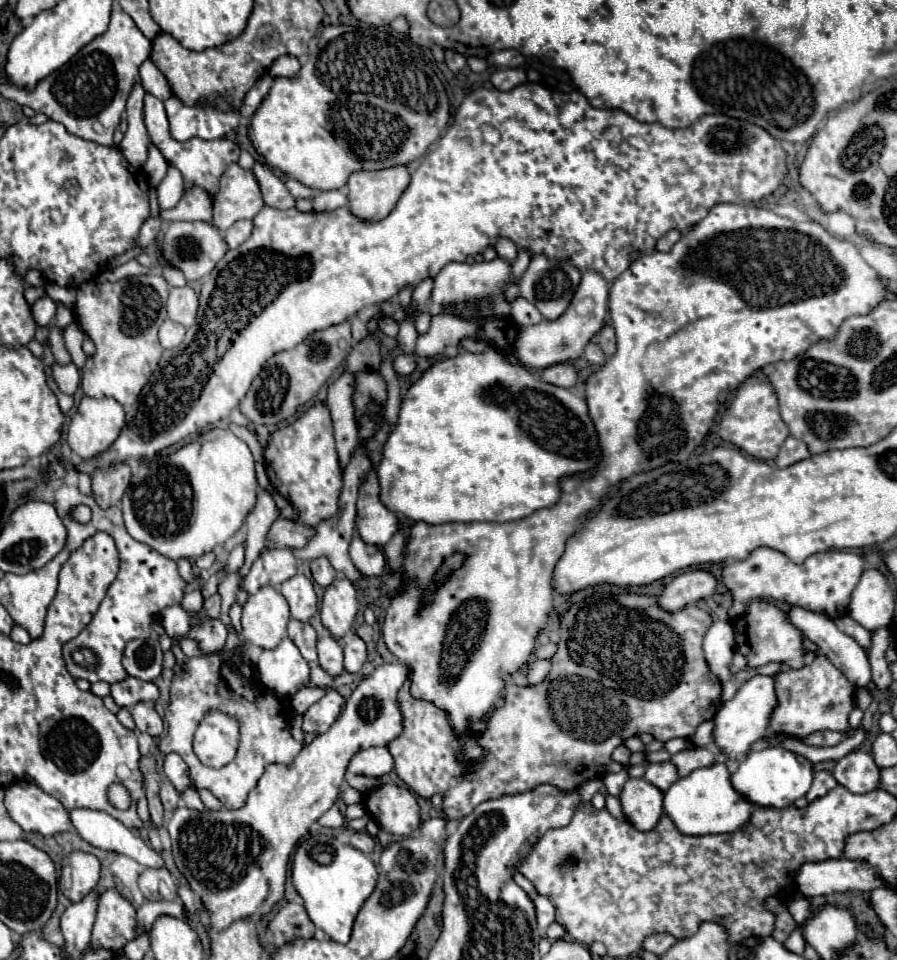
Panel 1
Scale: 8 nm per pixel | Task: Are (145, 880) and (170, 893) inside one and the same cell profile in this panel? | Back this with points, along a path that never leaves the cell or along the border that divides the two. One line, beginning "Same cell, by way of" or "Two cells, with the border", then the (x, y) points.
Same cell, by way of (163, 875), (169, 882)

